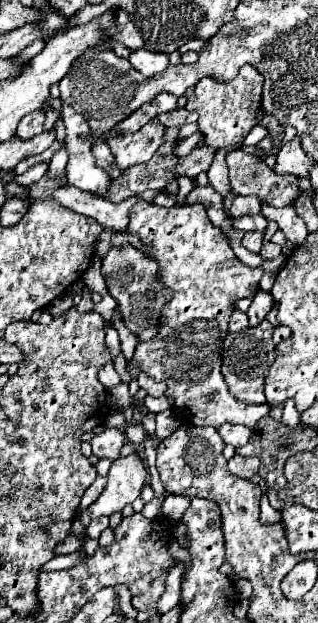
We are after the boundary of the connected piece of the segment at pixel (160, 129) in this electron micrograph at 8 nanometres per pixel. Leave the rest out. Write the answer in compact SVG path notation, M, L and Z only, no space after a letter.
M152 120L134 134L118 134L108 138L108 146L112 150L118 168L126 170L132 164L148 162L162 144L162 136L164 136L164 126Z

